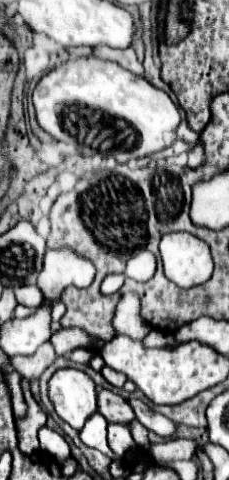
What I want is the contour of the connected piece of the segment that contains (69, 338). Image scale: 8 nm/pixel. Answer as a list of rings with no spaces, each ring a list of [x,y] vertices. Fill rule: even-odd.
[[[73,326],[73,328],[61,328],[59,332],[53,332],[51,344],[55,346],[57,356],[63,356],[73,352],[75,348],[103,348],[107,342],[103,338],[89,334],[87,330]]]

